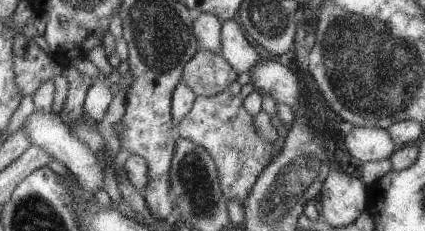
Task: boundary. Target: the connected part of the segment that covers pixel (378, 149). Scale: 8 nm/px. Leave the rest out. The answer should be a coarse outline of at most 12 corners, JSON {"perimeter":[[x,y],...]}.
{"perimeter":[[345,127],[344,145],[362,163],[398,149],[387,130]]}

